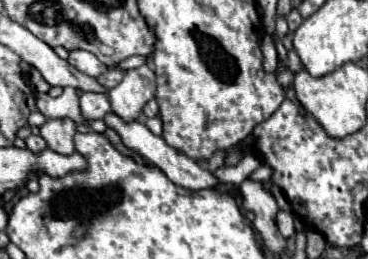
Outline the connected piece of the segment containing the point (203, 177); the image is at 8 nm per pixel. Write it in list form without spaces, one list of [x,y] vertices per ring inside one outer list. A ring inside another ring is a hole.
[[[107,113],[107,117],[103,117],[105,125],[111,125],[111,129],[115,129],[115,133],[119,133],[123,145],[127,149],[131,149],[133,153],[145,157],[149,163],[157,165],[175,185],[179,187],[185,187],[185,189],[193,189],[193,191],[199,191],[199,189],[211,189],[211,187],[217,187],[219,185],[219,179],[215,175],[211,175],[207,169],[203,169],[197,161],[191,161],[185,153],[179,153],[177,149],[171,149],[161,137],[153,135],[145,123],[141,121],[131,121],[131,125],[127,125],[127,121],[119,121],[119,117],[115,117],[115,113]]]

